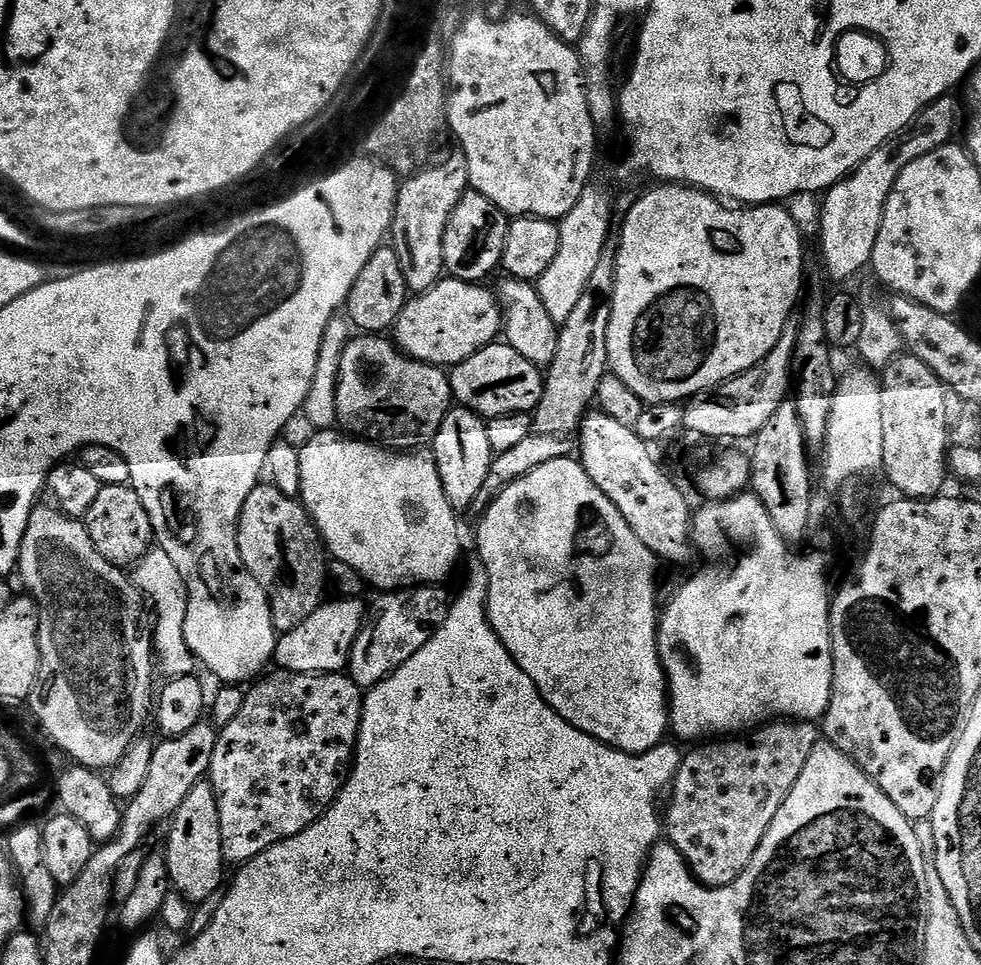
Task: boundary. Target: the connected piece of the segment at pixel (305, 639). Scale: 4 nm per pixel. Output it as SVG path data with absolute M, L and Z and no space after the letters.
M333 598L320 605L302 626L283 633L276 641L274 664L286 672L344 672L354 650L354 642L366 619L366 604L360 598Z

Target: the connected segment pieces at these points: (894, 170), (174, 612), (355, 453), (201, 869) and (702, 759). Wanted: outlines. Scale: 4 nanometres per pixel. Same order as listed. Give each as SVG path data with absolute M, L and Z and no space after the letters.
M951 95L943 96L929 108L923 108L898 135L878 146L870 158L827 189L824 209L820 212L820 256L830 279L848 280L871 265L874 242L878 242L878 230L882 230L882 214L894 190L894 182L898 182L898 174L902 174L914 158L922 158L922 154L953 143L955 136L952 135L959 124L961 127L962 104L952 99Z
M159 546L153 548L135 565L132 580L152 605L154 617L152 628L153 653L159 669L161 666L166 674L165 677L171 679L193 675L197 671L195 668L198 668L198 662L186 646L184 634L186 610L188 609L187 592L178 568L170 559L170 554L166 554Z
M316 430L311 433L313 436L299 449L301 460L301 490L299 499L308 514L312 523L320 531L320 539L323 547L335 559L341 560L347 566L353 567L363 581L372 584L376 590L403 590L409 586L440 586L444 579L451 574L461 563L460 560L460 528L456 525L457 513L452 511L450 502L446 502L446 494L442 490L442 478L438 474L438 466L431 455L424 450L389 450L381 448L379 444L373 444L367 440L353 438L340 430Z
M207 779L199 780L194 790L186 794L168 826L168 849L163 849L162 855L168 868L169 885L192 906L206 902L206 898L221 891L220 883L226 869L222 854L222 822L218 822L218 798Z
M769 722L755 729L747 738L720 738L715 742L701 743L699 746L693 747L696 749L689 756L687 753L681 759L680 768L676 771L676 779L670 785L672 801L668 804L668 812L666 808L666 840L678 850L678 854L682 854L682 858L688 864L688 869L700 883L705 884L708 888L724 888L735 882L746 870L746 866L750 866L758 846L762 846L762 838L766 838L766 830L770 830L770 822L774 822L774 814L778 814L778 810L782 810L782 802L786 802L790 790L794 790L794 782L798 782L798 774L802 774L802 770L806 766L810 754L816 749L821 736L821 729L812 722Z

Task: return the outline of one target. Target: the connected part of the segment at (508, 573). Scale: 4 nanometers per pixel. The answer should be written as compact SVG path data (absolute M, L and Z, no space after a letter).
M558 458L538 466L538 470L530 470L522 478L518 478L479 517L480 529L476 532L476 548L478 559L486 566L488 575L488 620L492 629L498 634L502 646L506 646L508 653L526 670L530 682L538 686L542 698L553 708L570 726L590 734L595 740L601 740L603 744L609 744L611 748L617 748L628 752L631 756L637 756L643 752L653 752L660 744L665 743L670 732L670 693L668 691L668 678L664 675L664 667L660 661L660 642L658 639L658 607L656 605L656 591L658 578L656 556L638 539L638 534L630 530L626 518L590 482L590 474L576 458Z

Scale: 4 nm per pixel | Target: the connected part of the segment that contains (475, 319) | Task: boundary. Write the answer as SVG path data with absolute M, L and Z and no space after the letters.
M441 278L433 288L409 299L396 319L394 343L405 356L451 370L501 335L504 314L497 293L483 283Z

